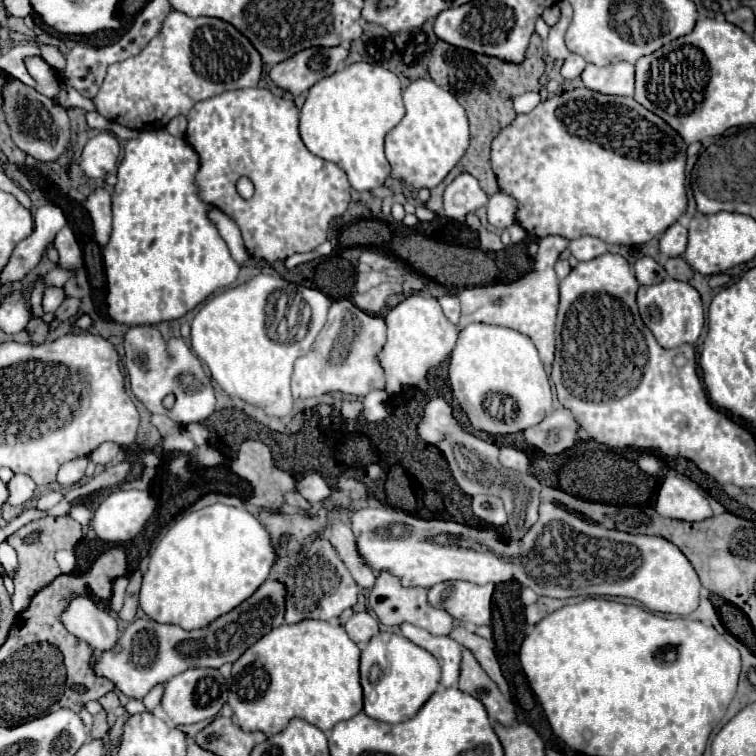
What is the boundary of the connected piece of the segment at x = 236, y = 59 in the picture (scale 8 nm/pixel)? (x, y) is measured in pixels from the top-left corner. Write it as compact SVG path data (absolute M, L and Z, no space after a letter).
M171 11L161 33L139 55L109 65L93 103L97 113L129 129L163 129L173 117L187 115L195 103L207 97L257 87L261 67L259 53L231 23L215 17L191 19Z

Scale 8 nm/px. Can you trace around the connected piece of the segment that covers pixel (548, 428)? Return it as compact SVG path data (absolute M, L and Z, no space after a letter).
M559 407L549 413L539 425L523 431L523 435L529 445L541 449L547 455L557 455L577 443L577 429L579 423L571 415L571 411Z

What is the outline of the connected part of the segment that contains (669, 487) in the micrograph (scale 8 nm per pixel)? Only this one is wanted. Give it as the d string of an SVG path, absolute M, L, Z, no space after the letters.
M665 477L659 487L655 511L661 517L681 519L681 521L703 521L711 517L709 501L697 487L691 487L679 477Z

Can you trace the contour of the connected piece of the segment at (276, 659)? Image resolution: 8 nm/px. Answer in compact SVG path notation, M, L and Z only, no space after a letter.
M303 619L293 625L283 623L273 627L233 663L233 671L227 683L227 703L243 731L263 731L265 735L275 735L297 717L327 733L339 721L347 721L363 709L363 693L359 685L359 647L349 639L343 625L329 621Z

